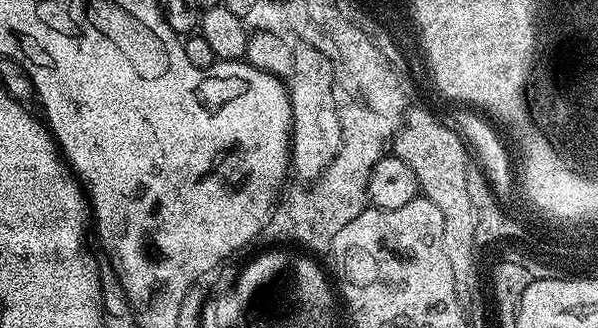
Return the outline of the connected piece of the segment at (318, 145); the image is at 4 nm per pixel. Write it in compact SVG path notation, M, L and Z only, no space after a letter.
M294 45L292 67L285 77L291 104L292 169L305 180L312 180L327 168L340 146L340 120L334 93L335 69L327 54L315 45Z

